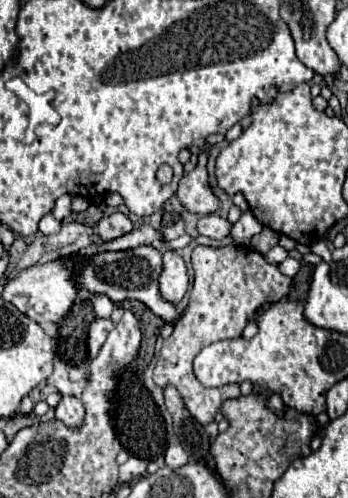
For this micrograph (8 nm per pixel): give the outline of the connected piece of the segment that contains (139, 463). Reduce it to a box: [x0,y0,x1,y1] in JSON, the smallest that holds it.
[120,456,146,482]

